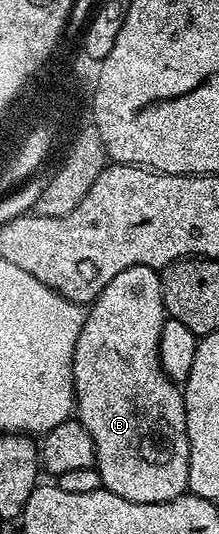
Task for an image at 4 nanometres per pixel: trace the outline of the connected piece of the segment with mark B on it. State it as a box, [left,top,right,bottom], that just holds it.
[73,265,189,503]

